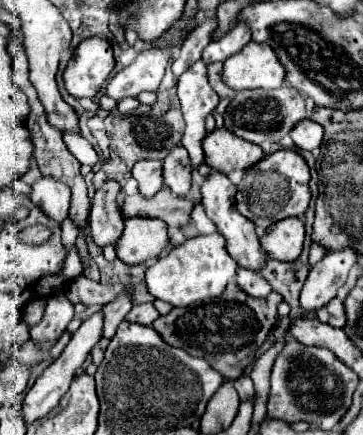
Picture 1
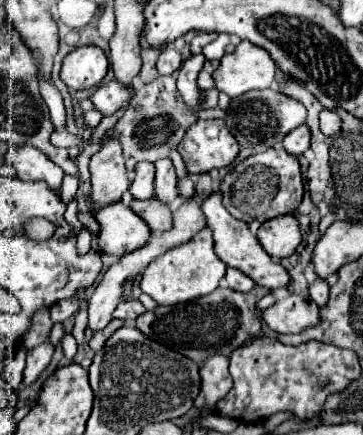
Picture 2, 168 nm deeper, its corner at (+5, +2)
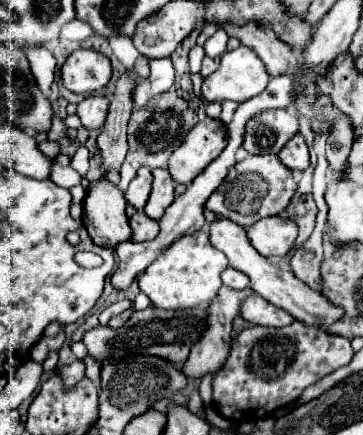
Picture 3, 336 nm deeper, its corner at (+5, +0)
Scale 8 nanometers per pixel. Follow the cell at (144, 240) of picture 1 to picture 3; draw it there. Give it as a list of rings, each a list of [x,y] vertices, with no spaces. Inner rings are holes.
[[[107,178],[89,186],[83,200],[83,226],[97,246],[115,250],[133,238],[125,206],[127,200],[123,192]]]

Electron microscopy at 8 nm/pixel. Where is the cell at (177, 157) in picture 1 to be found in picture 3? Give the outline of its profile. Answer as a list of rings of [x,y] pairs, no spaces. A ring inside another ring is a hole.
[[[155,168],[153,178],[155,178],[153,180],[153,190],[151,190],[147,206],[143,210],[149,216],[153,216],[155,220],[159,220],[163,216],[165,208],[175,200],[175,186],[173,186],[171,174],[163,168]]]

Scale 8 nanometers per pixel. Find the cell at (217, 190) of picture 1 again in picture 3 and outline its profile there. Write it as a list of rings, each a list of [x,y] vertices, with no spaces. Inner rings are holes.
[[[217,216],[211,224],[209,224],[209,236],[211,236],[211,244],[221,250],[227,260],[229,266],[243,272],[249,280],[251,280],[251,288],[255,290],[255,294],[263,296],[265,300],[269,300],[271,304],[287,310],[289,314],[293,314],[297,320],[305,322],[305,324],[331,324],[333,320],[341,318],[341,308],[331,306],[325,298],[319,296],[319,292],[313,292],[309,286],[301,284],[301,280],[297,280],[297,276],[293,276],[293,272],[285,272],[277,266],[271,266],[271,262],[267,258],[263,258],[251,244],[247,238],[247,230],[239,224],[235,224],[229,218]]]

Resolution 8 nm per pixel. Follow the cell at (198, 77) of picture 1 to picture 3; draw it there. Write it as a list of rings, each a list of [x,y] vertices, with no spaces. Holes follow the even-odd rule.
[[[193,46],[191,54],[189,54],[189,66],[191,66],[191,74],[197,74],[201,70],[201,62],[205,58],[205,52],[201,46]]]

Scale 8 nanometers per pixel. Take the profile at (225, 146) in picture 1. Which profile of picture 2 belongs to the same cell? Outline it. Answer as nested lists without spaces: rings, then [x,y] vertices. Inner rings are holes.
[[[197,120],[177,146],[189,174],[203,174],[211,168],[229,166],[239,144],[223,120]]]

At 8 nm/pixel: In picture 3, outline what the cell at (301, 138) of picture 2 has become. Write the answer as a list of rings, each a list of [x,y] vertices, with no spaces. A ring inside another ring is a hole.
[[[295,134],[279,152],[279,158],[291,170],[305,170],[309,166],[309,148],[301,134]]]

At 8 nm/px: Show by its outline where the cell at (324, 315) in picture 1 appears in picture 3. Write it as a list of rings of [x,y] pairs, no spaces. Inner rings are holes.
[[[319,218],[317,226],[315,226],[315,230],[311,234],[311,238],[291,258],[293,274],[299,280],[303,280],[315,292],[321,292],[321,288],[323,288],[323,278],[321,278],[323,226],[325,226],[325,218]]]

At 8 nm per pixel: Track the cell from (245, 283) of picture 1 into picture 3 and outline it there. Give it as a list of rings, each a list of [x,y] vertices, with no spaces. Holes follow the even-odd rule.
[[[227,268],[223,274],[221,274],[221,280],[227,288],[233,288],[233,290],[243,290],[249,286],[249,278],[245,278],[241,272],[237,272],[235,268]]]

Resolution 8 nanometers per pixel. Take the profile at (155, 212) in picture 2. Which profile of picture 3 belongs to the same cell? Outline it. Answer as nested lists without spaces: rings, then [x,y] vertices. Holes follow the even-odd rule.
[[[137,210],[131,216],[131,228],[133,228],[133,240],[141,242],[141,240],[153,240],[157,236],[159,222],[155,218],[149,218],[143,210]]]

